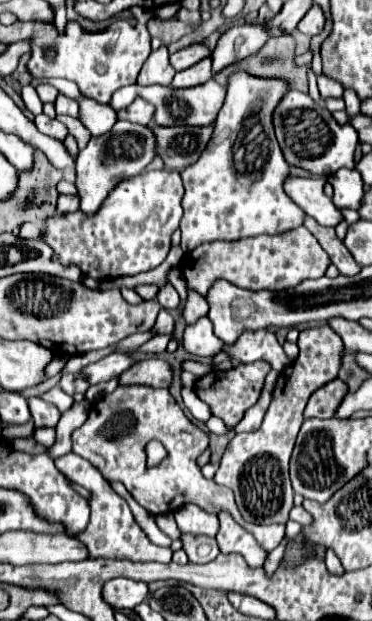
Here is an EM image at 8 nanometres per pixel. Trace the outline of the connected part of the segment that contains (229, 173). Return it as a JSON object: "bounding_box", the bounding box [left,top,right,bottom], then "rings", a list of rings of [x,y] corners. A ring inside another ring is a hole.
{"bounding_box":[181,69,305,251],"rings":[[[243,69],[227,77],[227,91],[223,107],[219,109],[215,131],[207,149],[199,161],[183,169],[183,219],[181,219],[181,247],[193,251],[201,243],[209,241],[237,241],[243,237],[277,235],[293,227],[303,225],[305,213],[285,195],[283,181],[289,173],[289,165],[281,153],[281,147],[273,131],[273,111],[283,95],[289,91],[287,79],[257,77]],[[247,117],[257,117],[265,137],[253,143],[235,157],[237,137]]]}

